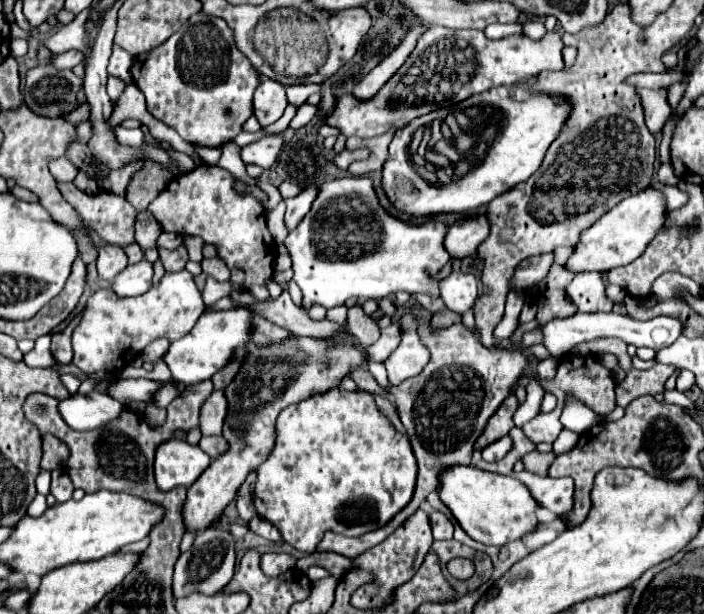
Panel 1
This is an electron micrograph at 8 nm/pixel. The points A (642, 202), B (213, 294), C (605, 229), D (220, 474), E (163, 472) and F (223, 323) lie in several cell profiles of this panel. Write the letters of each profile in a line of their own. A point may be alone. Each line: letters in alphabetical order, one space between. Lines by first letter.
A C
B
D
E
F

